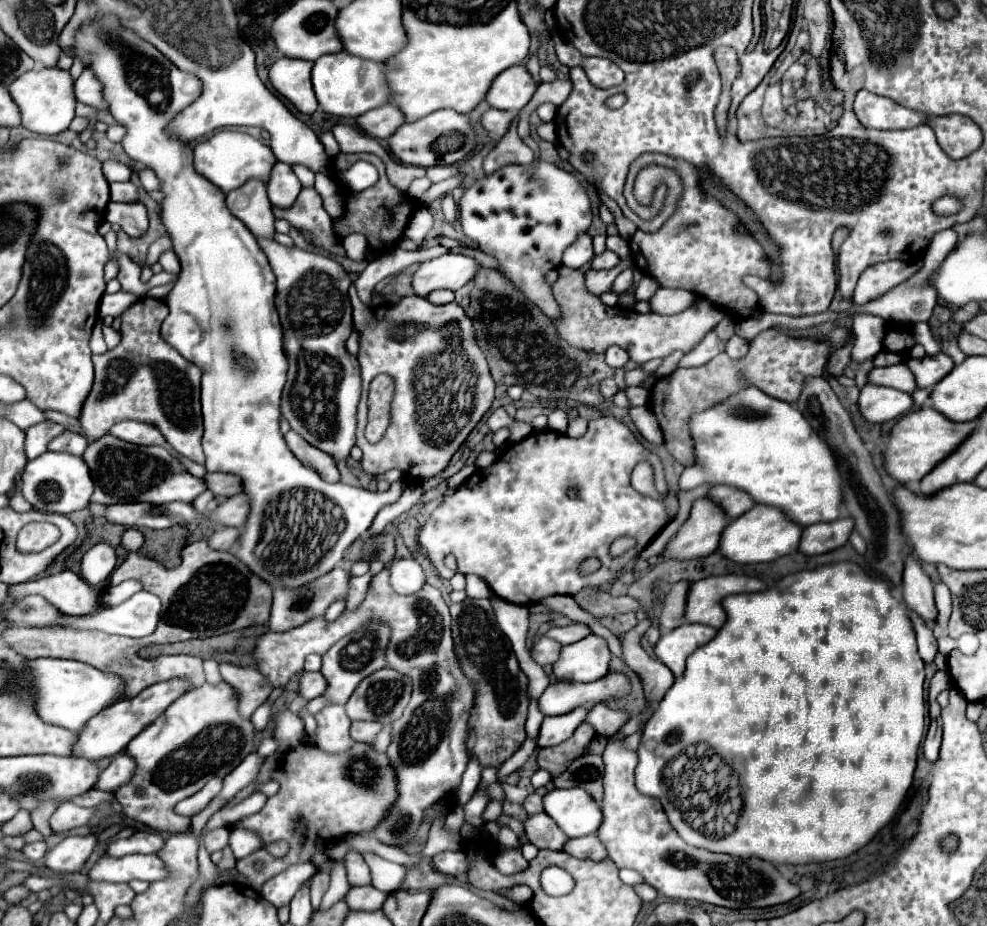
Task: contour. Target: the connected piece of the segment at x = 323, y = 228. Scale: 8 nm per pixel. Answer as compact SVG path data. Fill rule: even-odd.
M301 189L291 209L273 209L277 219L287 219L295 229L307 233L315 247L329 251L331 255L345 255L343 245L333 233L333 221L323 209L321 197L315 189Z

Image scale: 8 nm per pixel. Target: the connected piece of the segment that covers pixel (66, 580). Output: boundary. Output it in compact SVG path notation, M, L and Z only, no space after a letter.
M77 573L47 575L9 587L9 595L13 599L21 599L31 593L43 595L49 603L67 615L89 615L99 607L99 595Z

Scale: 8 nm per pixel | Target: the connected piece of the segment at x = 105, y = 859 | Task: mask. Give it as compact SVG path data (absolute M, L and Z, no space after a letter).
M103 855L89 871L89 877L113 883L129 883L133 879L153 883L169 877L169 869L157 855L125 855L121 859Z

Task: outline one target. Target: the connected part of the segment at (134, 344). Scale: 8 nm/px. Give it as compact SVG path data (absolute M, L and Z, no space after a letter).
M139 297L139 301L121 315L121 343L103 355L93 355L95 383L81 415L85 417L85 433L97 439L103 437L111 425L135 419L157 427L167 443L183 457L205 459L201 449L203 421L199 405L201 369L185 361L185 357L159 335L159 327L167 313L165 301Z

